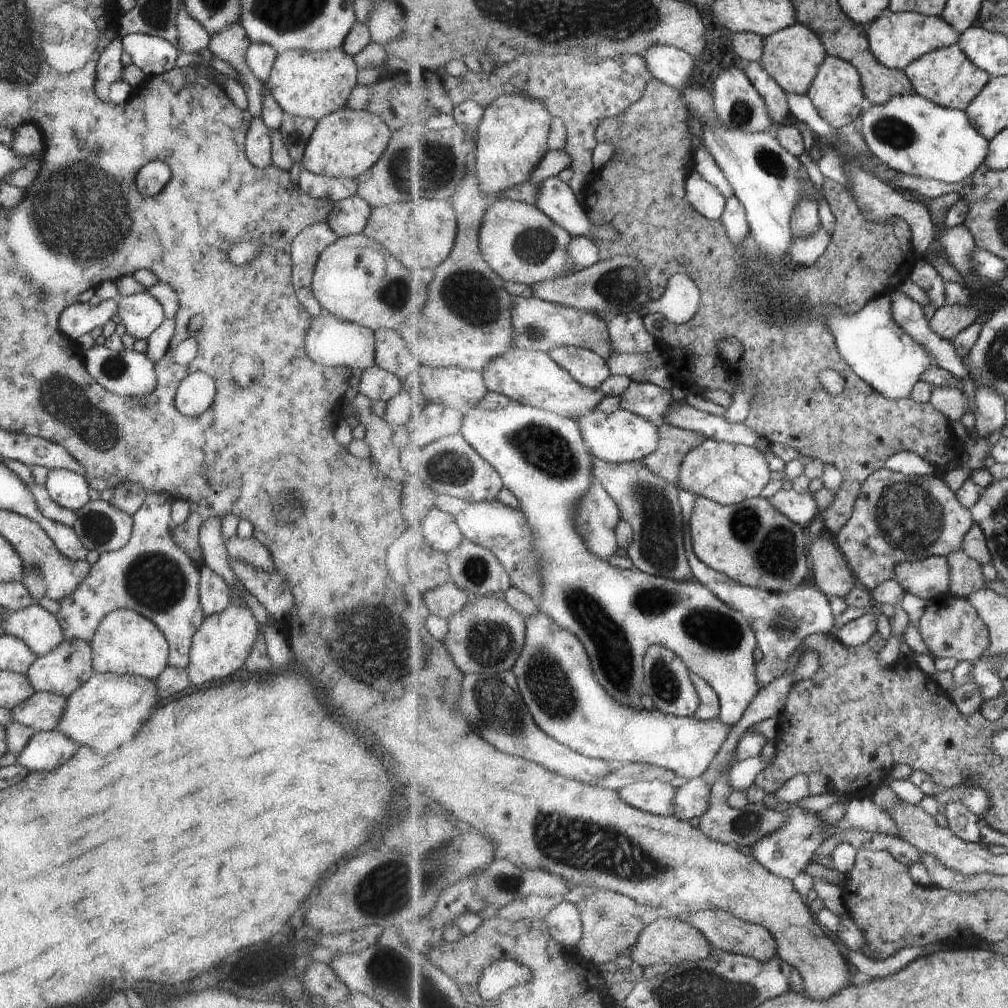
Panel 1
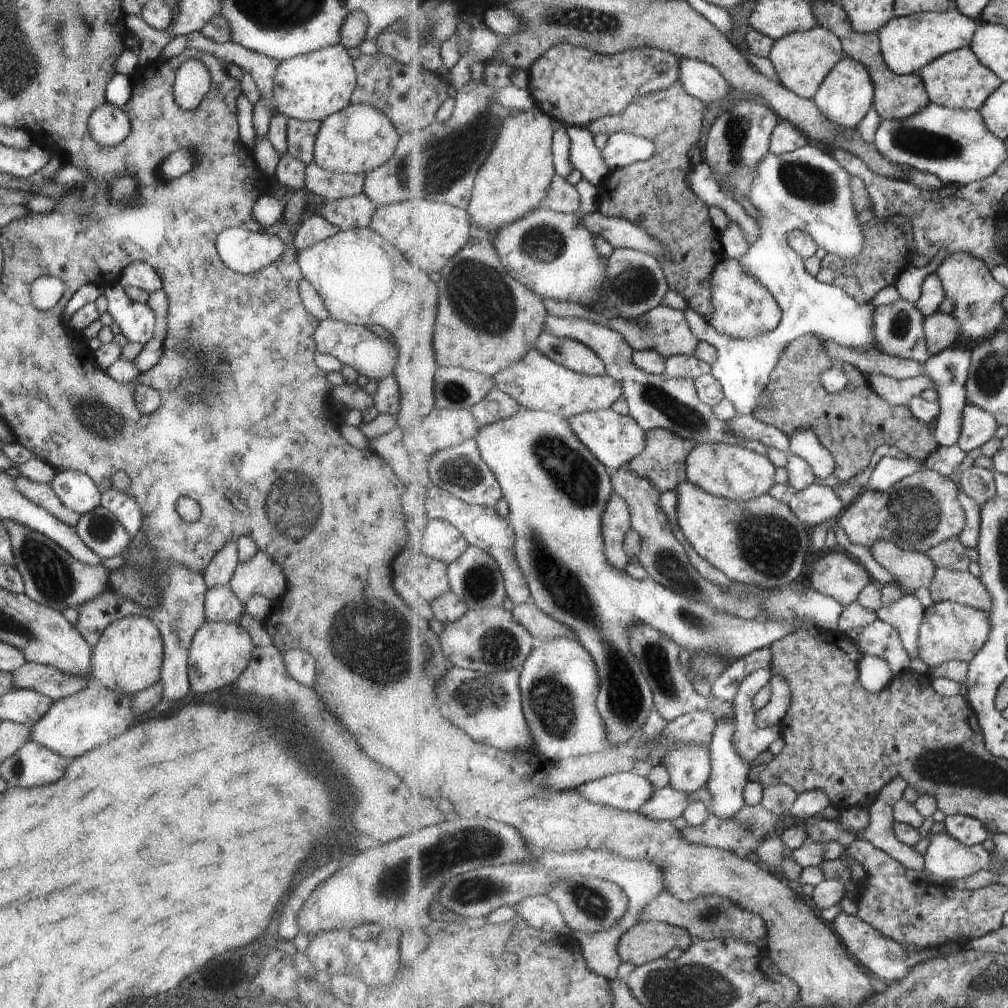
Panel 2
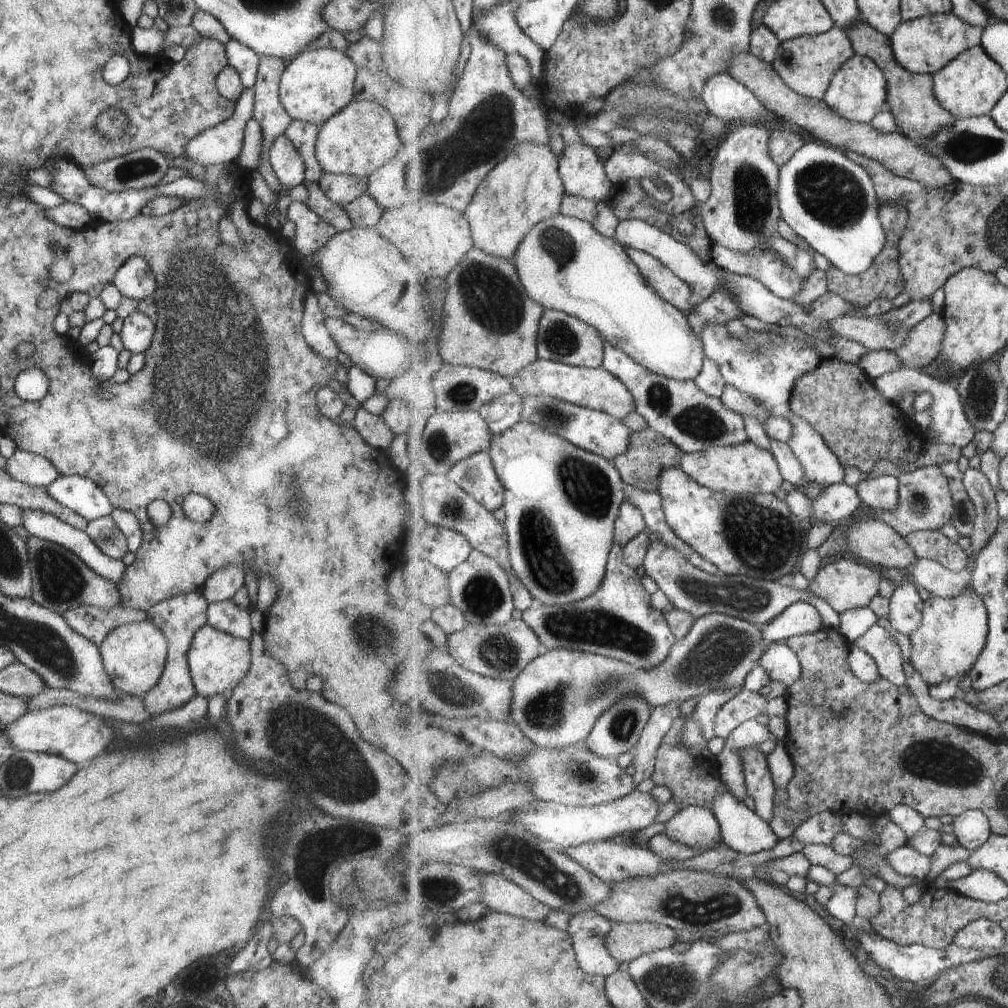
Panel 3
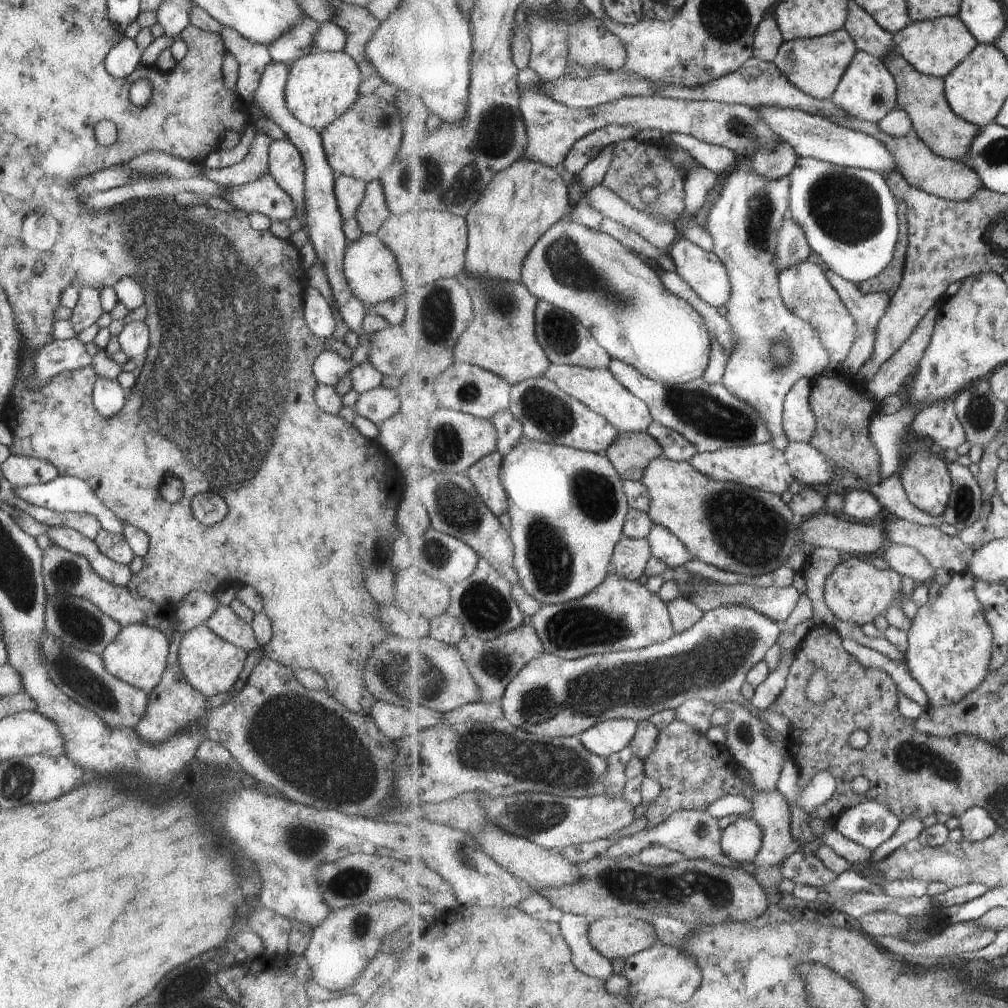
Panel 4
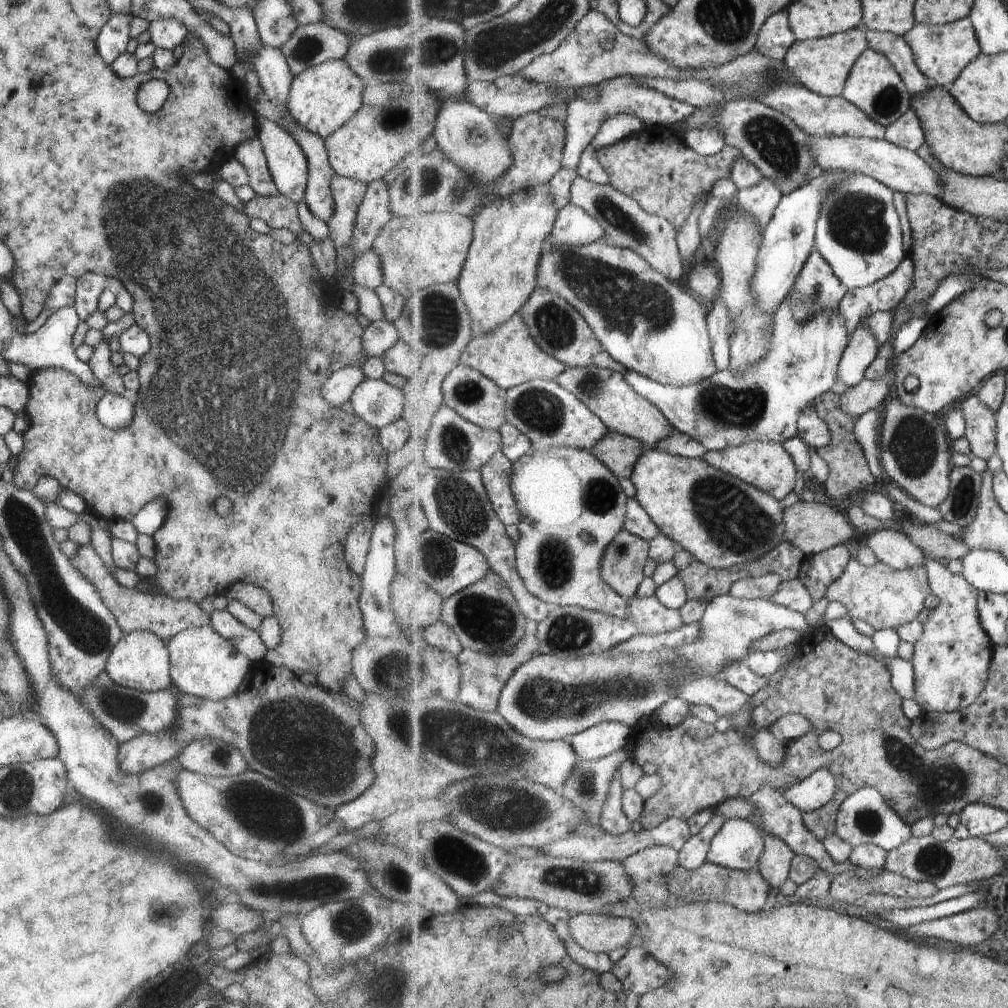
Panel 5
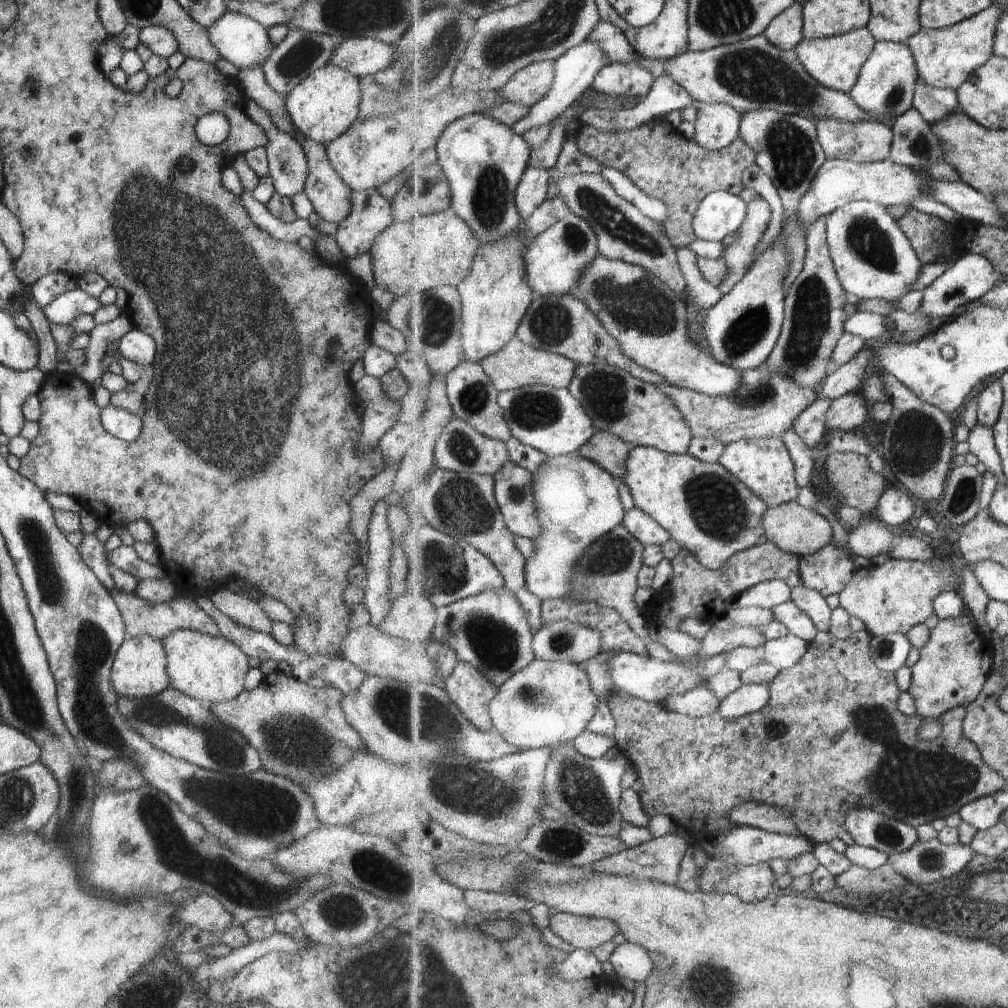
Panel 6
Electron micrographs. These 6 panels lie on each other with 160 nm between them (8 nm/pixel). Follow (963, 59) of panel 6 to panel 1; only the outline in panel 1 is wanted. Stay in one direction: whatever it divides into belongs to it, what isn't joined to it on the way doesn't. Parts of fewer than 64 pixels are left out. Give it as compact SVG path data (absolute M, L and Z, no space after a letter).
M890 8L867 27L873 54L879 62L895 70L907 70L916 58L934 50L958 44L960 32L943 17L924 15L915 11L894 13Z

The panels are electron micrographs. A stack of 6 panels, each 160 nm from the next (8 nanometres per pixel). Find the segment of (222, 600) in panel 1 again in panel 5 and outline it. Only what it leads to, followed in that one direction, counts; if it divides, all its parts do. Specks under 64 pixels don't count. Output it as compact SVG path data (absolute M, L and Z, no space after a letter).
M225 609L209 615L210 627L225 640L228 640L253 665L259 659L264 660L266 646L261 642L255 629L248 629Z

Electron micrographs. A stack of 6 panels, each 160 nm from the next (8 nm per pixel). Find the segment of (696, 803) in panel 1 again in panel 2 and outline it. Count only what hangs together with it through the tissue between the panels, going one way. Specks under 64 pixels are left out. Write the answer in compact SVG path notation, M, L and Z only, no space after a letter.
M669 786L657 789L652 799L637 812L653 820L671 821L682 816L690 804L686 792Z

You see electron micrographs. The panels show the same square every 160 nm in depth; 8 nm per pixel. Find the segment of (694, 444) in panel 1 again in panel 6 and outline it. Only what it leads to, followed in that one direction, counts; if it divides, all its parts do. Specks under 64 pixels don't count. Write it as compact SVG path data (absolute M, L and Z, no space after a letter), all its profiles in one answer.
M599 431L591 440L578 450L578 454L600 464L608 470L617 480L623 479L628 469L628 458L633 450L626 440L619 438L609 431Z

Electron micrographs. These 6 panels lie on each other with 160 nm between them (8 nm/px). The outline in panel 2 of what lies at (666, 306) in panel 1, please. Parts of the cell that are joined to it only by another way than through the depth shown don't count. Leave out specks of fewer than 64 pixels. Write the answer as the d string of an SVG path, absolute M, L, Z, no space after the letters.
M808 145L780 155L769 151L764 162L760 164L760 168L756 170L756 177L753 177L749 194L745 194L747 200L758 212L755 222L758 222L760 233L752 237L751 248L739 261L749 274L752 274L767 290L771 291L771 294L781 305L783 318L779 326L774 331L752 339L736 339L719 333L707 318L701 316L688 304L682 310L692 333L700 342L708 342L717 348L718 359L715 364L712 364L711 373L719 380L724 388L726 398L735 405L739 415L754 414L758 408L759 396L766 390L771 373L775 370L785 347L802 336L814 334L822 339L835 341L845 348L859 350L861 353L877 348L873 332L874 318L877 307L879 307L877 303L866 305L857 302L857 299L851 297L846 290L821 282L820 278L814 277L808 271L808 266L805 266L806 258L803 258L797 250L793 250L789 244L789 233L799 229L807 231L817 241L817 244L828 253L835 253L844 259L851 260L861 256L864 252L867 235L864 234L863 223L860 222L859 212L857 212L853 200L852 188L854 184L855 178L848 173L844 166L841 166L841 163L830 151L823 152L815 146Z

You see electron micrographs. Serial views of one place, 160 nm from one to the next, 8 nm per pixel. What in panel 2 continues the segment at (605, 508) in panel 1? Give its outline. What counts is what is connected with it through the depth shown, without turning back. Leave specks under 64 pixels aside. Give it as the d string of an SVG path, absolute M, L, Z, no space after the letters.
M612 492L608 508L603 516L605 558L617 568L628 568L628 551L625 550L626 534L632 529L632 514L624 498Z

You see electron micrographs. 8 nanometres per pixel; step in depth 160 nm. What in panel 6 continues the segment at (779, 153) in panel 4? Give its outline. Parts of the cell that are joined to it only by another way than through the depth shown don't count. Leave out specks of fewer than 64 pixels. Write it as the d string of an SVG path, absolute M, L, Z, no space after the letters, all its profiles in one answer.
M757 197L747 204L747 216L742 227L737 230L735 240L726 247L724 254L728 271L718 286L723 297L741 282L754 264L759 243L772 221L772 206L763 197Z

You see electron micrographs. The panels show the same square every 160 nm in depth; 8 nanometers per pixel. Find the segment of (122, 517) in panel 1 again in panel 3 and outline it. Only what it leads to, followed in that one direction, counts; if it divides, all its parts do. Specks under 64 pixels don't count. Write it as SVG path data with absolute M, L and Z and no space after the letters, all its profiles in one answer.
M110 515L88 521L84 531L105 556L121 561L127 551L126 538Z

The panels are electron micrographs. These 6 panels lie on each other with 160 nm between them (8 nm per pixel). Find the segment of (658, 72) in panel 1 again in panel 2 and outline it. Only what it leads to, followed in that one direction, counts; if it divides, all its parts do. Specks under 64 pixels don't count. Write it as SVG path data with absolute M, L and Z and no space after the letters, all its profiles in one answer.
M685 57L680 58L680 81L690 95L700 98L706 105L729 98L733 87L720 70Z

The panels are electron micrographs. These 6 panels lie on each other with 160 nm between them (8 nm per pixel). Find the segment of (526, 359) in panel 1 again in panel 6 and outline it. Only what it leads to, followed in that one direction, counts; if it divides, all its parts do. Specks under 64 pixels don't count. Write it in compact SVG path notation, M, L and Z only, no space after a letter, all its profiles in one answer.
M595 363L579 365L576 368L576 376L568 389L580 399L597 430L616 434L631 445L657 447L662 451L678 455L684 455L688 452L689 445L694 437L692 430L689 428L688 422L674 400L669 398L669 395L659 390L654 384L643 382L641 379L629 374L629 371L615 365Z

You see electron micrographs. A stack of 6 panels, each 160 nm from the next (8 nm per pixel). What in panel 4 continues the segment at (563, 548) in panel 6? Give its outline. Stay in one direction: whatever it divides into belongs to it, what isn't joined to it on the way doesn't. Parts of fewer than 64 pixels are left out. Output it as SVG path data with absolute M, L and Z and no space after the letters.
M524 438L504 456L501 480L511 500L510 534L516 551L516 572L525 590L542 606L551 606L584 598L601 586L611 571L617 544L625 536L624 527L631 510L624 490L625 481L608 458L574 447Z

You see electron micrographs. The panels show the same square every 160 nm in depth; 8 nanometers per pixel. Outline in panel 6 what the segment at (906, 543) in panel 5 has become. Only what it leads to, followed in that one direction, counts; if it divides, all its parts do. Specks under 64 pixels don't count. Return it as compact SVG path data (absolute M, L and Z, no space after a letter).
M868 517L849 535L848 548L855 555L867 557L874 562L875 557L879 555L891 557L895 537L881 521Z

